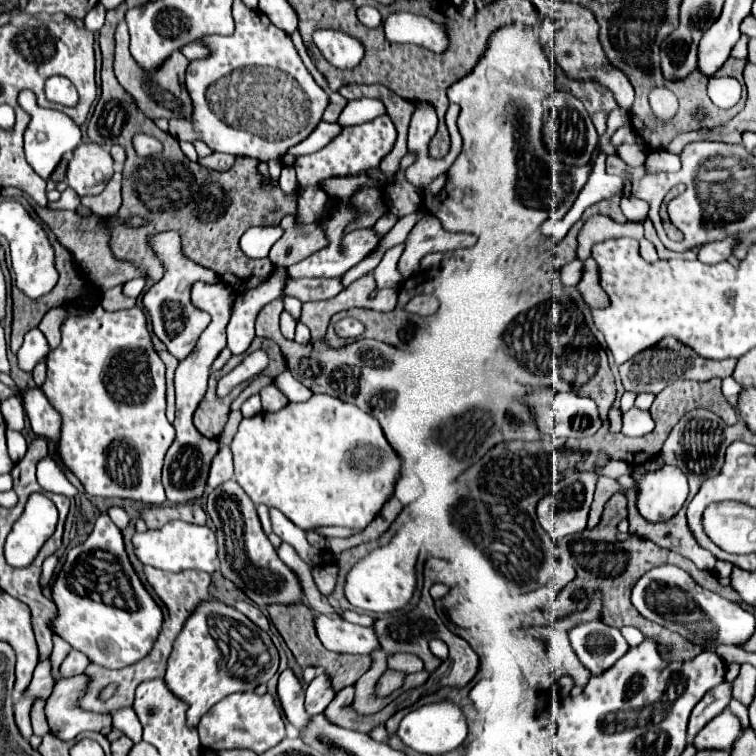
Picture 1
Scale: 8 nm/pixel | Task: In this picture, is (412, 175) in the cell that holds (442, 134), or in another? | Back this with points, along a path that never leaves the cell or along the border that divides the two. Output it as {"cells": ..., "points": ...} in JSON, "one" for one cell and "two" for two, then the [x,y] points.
{"cells":"two","points":[[429,146],[430,155],[433,158],[444,158],[448,153]]}

